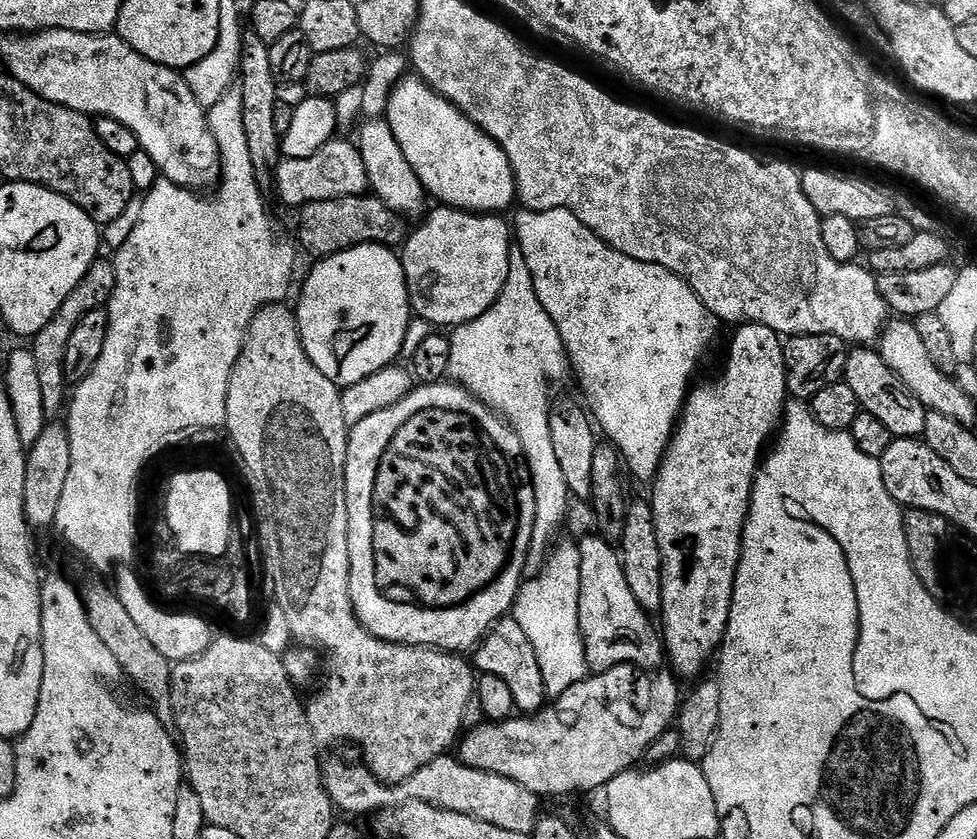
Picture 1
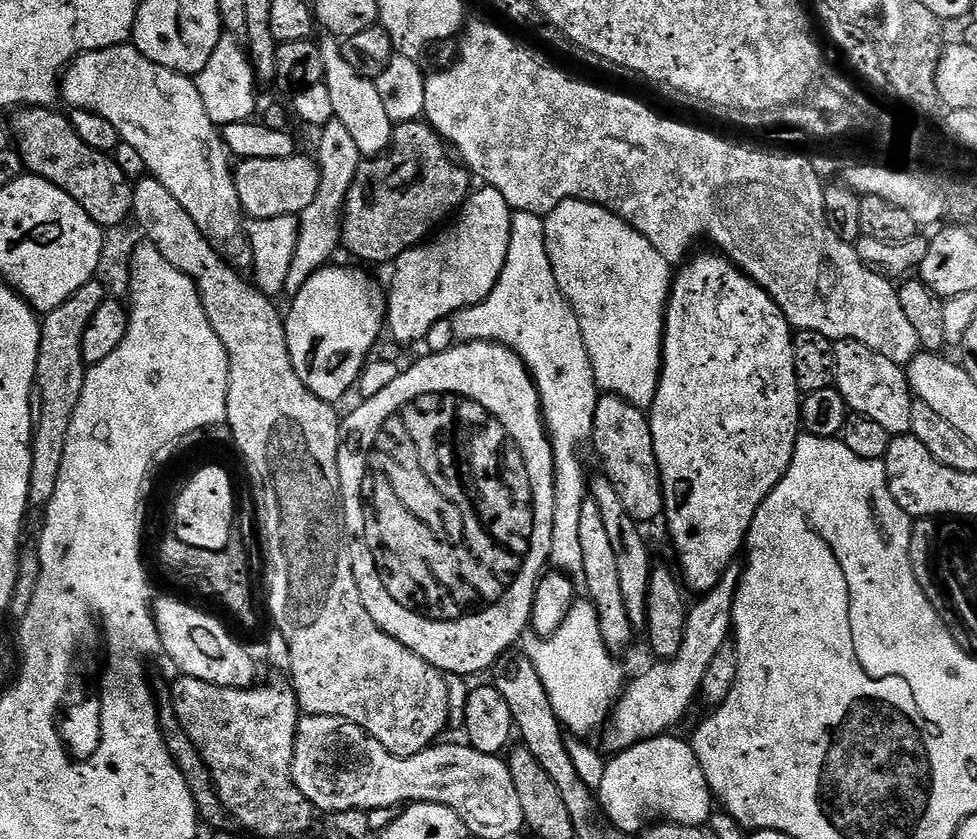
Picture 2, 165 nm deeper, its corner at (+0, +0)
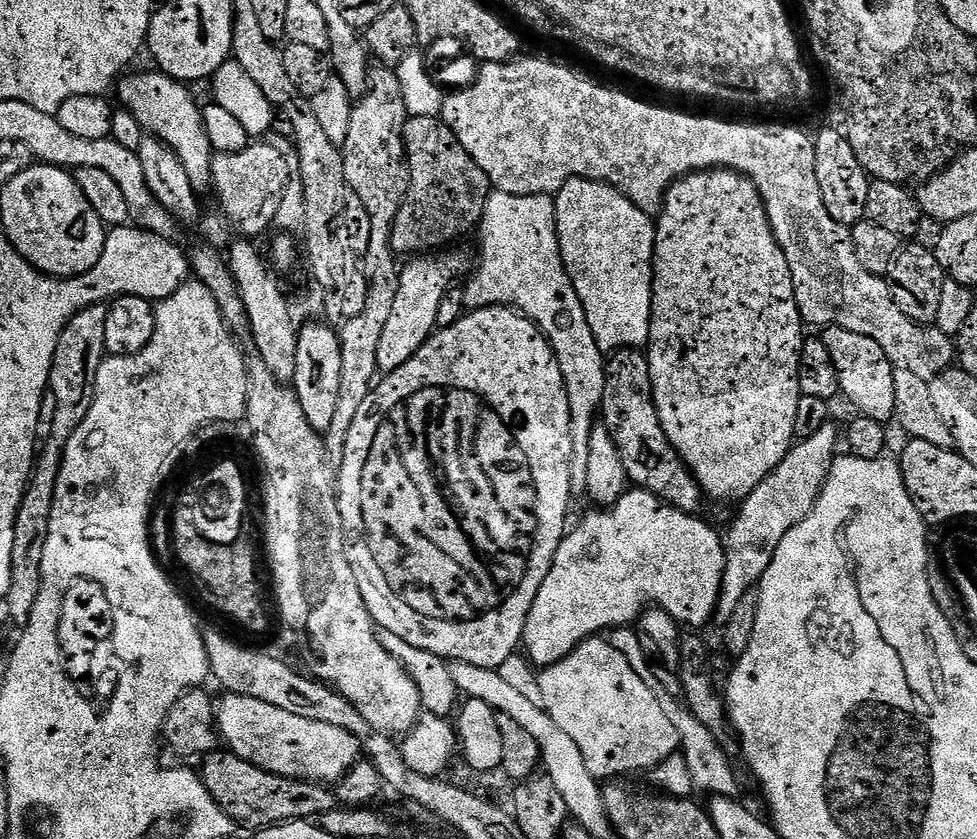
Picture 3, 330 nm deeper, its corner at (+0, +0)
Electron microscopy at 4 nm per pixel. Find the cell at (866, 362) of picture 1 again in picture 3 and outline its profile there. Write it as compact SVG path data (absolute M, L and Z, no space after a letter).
M831 326L823 329L822 339L826 350L830 350L830 358L834 358L834 370L838 370L840 396L853 404L855 411L861 416L888 422L895 417L894 410L894 374L890 358L886 358L886 350L874 342L874 338L866 338L866 334L854 334L854 330L842 330Z

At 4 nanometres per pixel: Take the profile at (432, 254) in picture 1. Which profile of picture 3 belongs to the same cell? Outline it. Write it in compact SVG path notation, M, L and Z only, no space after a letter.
M452 250L421 254L409 259L405 263L408 265L400 268L394 310L390 310L390 322L386 322L386 327L382 330L382 338L378 342L378 366L381 373L393 372L398 370L398 366L410 362L410 358L415 356L429 336L437 331L438 306L442 306L442 298L447 294L448 289L469 275L470 264L468 268L467 254L448 251Z

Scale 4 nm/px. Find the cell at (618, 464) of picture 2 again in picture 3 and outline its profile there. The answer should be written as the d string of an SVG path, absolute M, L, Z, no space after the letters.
M622 348L619 352L611 353L604 370L604 397L600 403L600 416L602 426L610 430L610 436L614 438L614 446L618 446L622 454L622 466L626 466L628 479L635 487L654 494L662 502L683 512L703 513L706 497L700 489L700 483L692 477L692 471L684 465L683 458L674 450L670 438L666 438L666 430L662 430L662 422L658 418L658 410L654 402L648 357L643 351Z

